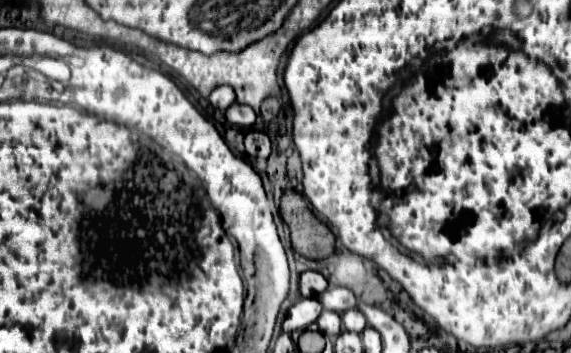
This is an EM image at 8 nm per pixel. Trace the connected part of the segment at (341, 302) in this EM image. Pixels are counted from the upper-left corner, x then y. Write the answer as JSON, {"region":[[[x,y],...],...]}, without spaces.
{"region":[[[341,286],[327,288],[327,292],[319,296],[319,302],[323,304],[325,310],[333,310],[337,314],[343,314],[345,310],[357,306],[357,298],[353,296],[353,292],[347,288],[341,288]]]}

